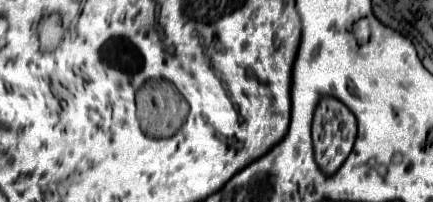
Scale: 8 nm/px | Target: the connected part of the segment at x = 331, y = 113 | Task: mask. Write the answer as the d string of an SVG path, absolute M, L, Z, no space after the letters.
M323 97L313 117L313 148L317 165L333 175L353 149L357 121L353 113L333 97Z

